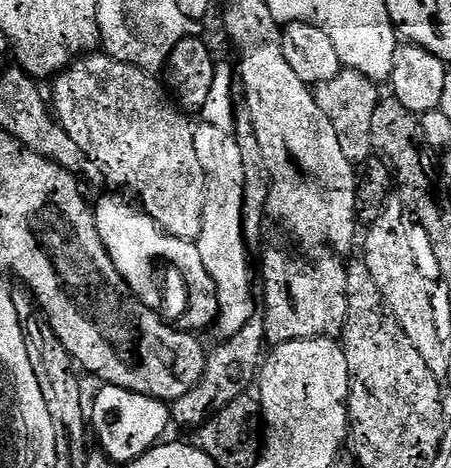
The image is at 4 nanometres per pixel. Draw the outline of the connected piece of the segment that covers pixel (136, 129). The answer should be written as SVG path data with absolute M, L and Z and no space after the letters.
M89 52L84 56L76 59L72 66L68 66L66 70L61 71L52 79L53 98L51 94L51 110L55 115L61 127L67 132L67 136L71 136L71 140L75 140L75 144L79 144L79 148L89 157L89 160L97 165L98 171L109 182L114 182L117 186L126 186L129 190L141 194L139 205L148 214L151 220L155 220L155 224L162 227L166 234L175 236L179 240L187 240L188 242L196 242L199 232L203 232L203 210L205 208L205 173L199 164L199 155L195 152L195 129L194 123L189 123L184 113L179 109L176 102L173 101L168 89L160 81L156 82L154 75L147 70L141 70L138 66L133 66L130 62L120 62L109 57L104 52Z

